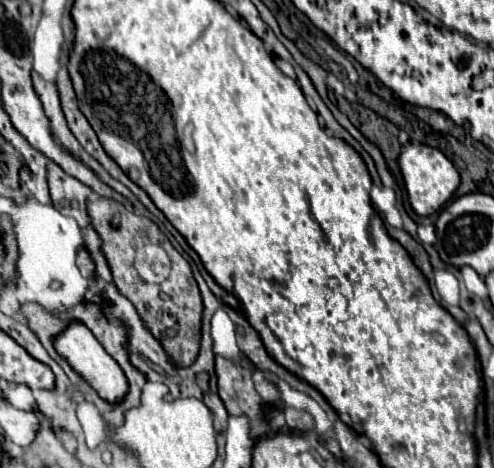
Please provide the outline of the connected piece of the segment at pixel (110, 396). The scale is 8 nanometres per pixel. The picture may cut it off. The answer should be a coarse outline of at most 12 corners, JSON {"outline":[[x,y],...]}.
{"outline":[[71,320],[53,338],[61,358],[105,400],[129,382],[91,330]]}

